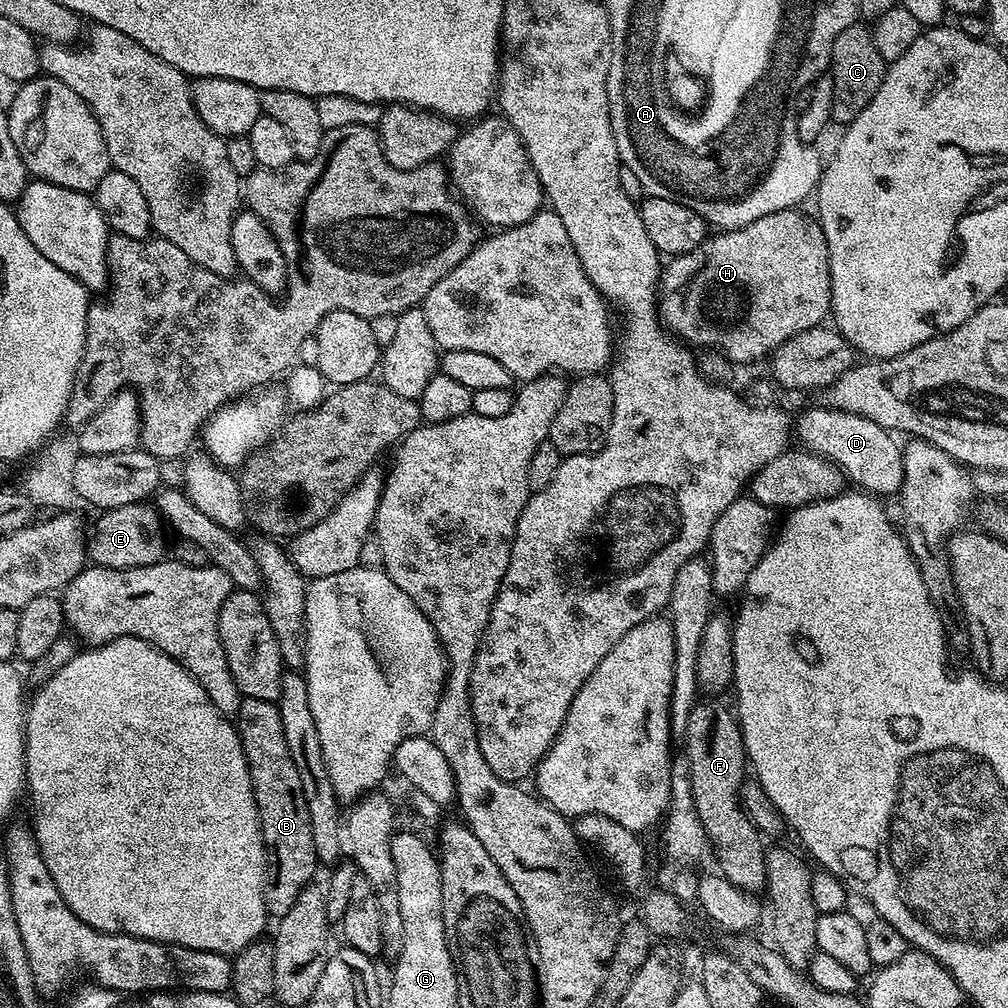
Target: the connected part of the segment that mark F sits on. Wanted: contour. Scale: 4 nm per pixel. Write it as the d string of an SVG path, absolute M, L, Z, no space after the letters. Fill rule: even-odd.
M720 716L712 724L708 740L692 752L692 780L696 783L696 805L694 811L704 833L708 835L711 851L716 851L720 863L719 875L728 879L734 886L751 894L765 887L767 862L766 845L760 841L750 817L740 805L740 783L746 772L746 749L742 743L740 730L735 719ZM733 720L733 721L732 721Z

